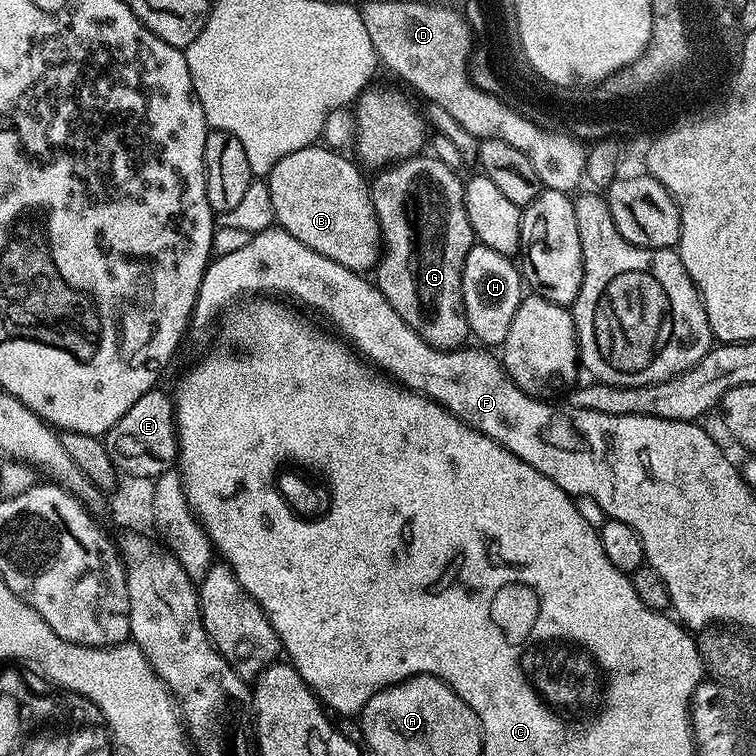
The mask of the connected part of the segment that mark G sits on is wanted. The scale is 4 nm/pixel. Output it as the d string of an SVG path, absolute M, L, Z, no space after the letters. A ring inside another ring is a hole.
M431 154L409 156L406 160L381 167L377 172L380 173L376 177L371 177L370 191L376 221L380 224L382 255L374 269L374 283L386 302L390 302L394 310L398 310L398 318L410 325L426 343L435 348L459 348L467 341L464 339L469 339L470 336L462 298L462 270L466 254L470 254L474 243L470 218L464 209L464 185L461 177L456 177L457 173L453 168ZM416 208L432 208L428 212L429 217L424 216L420 220L424 228L412 228L420 216ZM436 208L448 208L448 228L428 228L432 220L440 216Z

